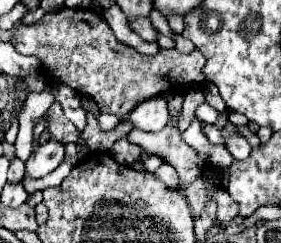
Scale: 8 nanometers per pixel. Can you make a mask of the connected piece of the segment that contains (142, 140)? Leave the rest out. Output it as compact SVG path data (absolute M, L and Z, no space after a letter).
M174 95L168 101L170 120L173 121L173 124L167 124L158 133L144 133L144 131L134 129L128 135L128 139L132 143L140 145L144 151L158 153L162 159L166 159L178 171L178 177L180 177L178 189L182 191L202 175L202 169L206 163L202 161L202 157L192 147L188 147L182 141L182 133L178 131L180 107L182 107L182 97Z

